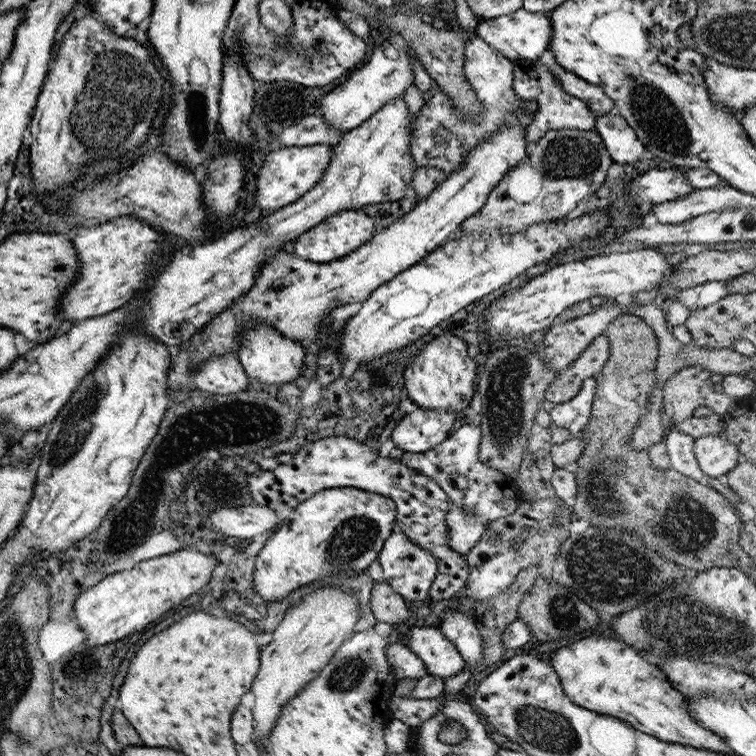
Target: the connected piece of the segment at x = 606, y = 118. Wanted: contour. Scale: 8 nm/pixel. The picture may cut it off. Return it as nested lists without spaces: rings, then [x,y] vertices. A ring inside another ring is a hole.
[[[618,114],[598,116],[597,133],[616,164],[630,164],[642,158],[644,143],[632,127]]]

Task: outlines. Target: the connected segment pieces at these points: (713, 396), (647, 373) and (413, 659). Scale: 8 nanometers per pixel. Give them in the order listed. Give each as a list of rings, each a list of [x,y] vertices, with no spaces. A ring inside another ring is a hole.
[[[696,364],[684,367],[680,372],[670,375],[669,379],[666,379],[663,386],[664,410],[666,410],[666,415],[672,424],[691,418],[694,410],[700,406],[706,406],[712,409],[714,414],[722,416],[732,409],[736,410],[739,406],[738,399],[716,392],[714,383],[710,380],[711,375],[709,370]]]
[[[621,314],[603,334],[609,338],[611,353],[602,370],[593,376],[597,389],[592,404],[592,420],[580,439],[588,446],[571,467],[578,481],[578,495],[571,506],[573,516],[580,520],[588,518],[590,524],[600,528],[623,528],[626,532],[632,532],[633,536],[644,540],[646,548],[652,548],[654,553],[660,552],[664,560],[672,560],[682,568],[696,572],[720,567],[748,568],[753,563],[738,542],[743,521],[736,515],[734,503],[711,487],[689,480],[676,470],[654,469],[648,456],[649,450],[634,450],[630,446],[630,437],[636,432],[642,417],[648,413],[652,390],[657,383],[659,344],[656,333],[641,316]]]
[[[403,642],[389,643],[386,654],[396,680],[401,681],[404,678],[419,678],[420,680],[423,676],[428,675],[423,660],[416,656]]]

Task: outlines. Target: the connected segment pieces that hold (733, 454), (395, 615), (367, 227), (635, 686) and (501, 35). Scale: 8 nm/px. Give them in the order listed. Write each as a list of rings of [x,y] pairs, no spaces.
[[[718,436],[696,438],[694,457],[704,475],[723,479],[742,460],[738,446]]]
[[[387,582],[374,583],[371,590],[370,608],[377,622],[399,625],[412,623],[408,603]]]
[[[342,210],[313,226],[308,232],[297,236],[294,252],[304,260],[315,263],[329,263],[342,259],[349,252],[366,244],[376,233],[374,221],[360,210]]]
[[[587,633],[580,640],[560,646],[547,663],[554,667],[564,693],[573,704],[625,721],[636,730],[658,740],[692,748],[706,748],[720,754],[734,753],[724,739],[693,719],[689,714],[686,697],[671,685],[661,668],[625,642],[614,637]]]
[[[524,8],[499,18],[483,19],[474,30],[498,53],[506,58],[537,60],[546,50],[551,41],[551,20],[548,14],[527,12]]]

